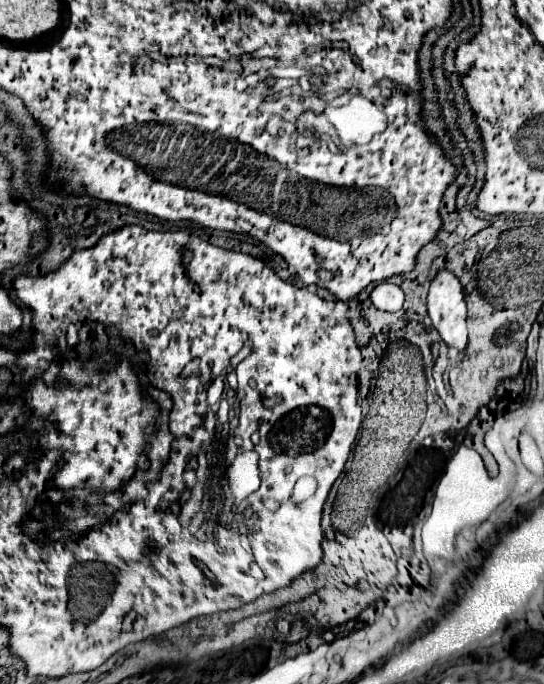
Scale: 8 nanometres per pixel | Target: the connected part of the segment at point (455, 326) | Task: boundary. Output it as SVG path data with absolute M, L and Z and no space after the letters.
M439 270L431 280L427 294L427 310L439 336L453 348L467 346L467 308L463 300L463 286L449 270Z

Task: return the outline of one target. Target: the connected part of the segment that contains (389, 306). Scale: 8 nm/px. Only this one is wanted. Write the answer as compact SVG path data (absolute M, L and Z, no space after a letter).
M381 282L371 292L371 302L375 308L385 312L397 312L403 308L403 290L397 284Z

